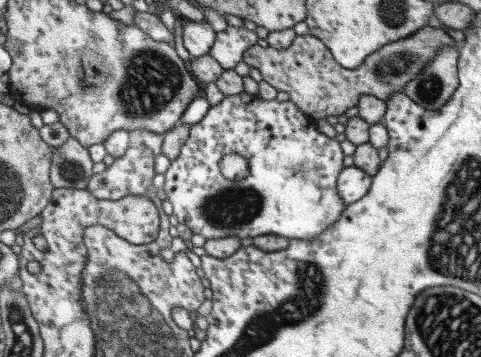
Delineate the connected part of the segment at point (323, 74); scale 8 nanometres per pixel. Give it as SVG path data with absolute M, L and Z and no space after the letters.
M425 26L407 38L391 42L376 50L365 58L361 66L355 70L347 70L334 60L332 52L322 44L319 38L305 35L296 36L293 43L285 50L273 47L261 48L251 46L243 54L243 62L261 72L263 81L269 82L278 91L289 93L290 99L312 120L341 116L349 108L357 106L360 96L371 95L381 100L389 100L390 94L396 90L404 90L404 86L429 65L440 47L457 46L449 35L449 30L435 29Z

